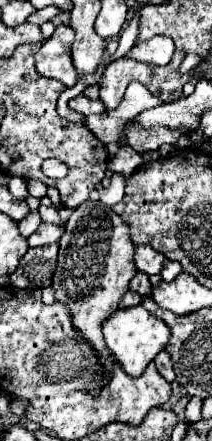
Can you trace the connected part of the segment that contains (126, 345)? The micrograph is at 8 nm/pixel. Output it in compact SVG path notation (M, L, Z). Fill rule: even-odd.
M137 304L131 308L117 308L113 316L109 316L103 322L103 334L107 348L111 350L113 358L121 364L121 368L131 376L139 376L145 370L145 366L157 356L157 352L165 348L171 330L163 320L155 318L141 304Z

